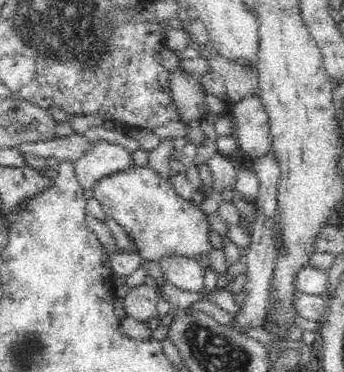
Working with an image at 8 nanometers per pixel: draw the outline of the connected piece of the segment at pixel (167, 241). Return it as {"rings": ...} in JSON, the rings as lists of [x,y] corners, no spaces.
{"rings":[[[137,165],[114,172],[100,178],[91,188],[90,196],[95,197],[104,209],[107,217],[115,220],[127,235],[133,239],[130,249],[141,257],[141,261],[161,261],[165,257],[187,257],[196,260],[197,256],[209,255],[212,246],[209,242],[208,215],[192,201],[187,201],[177,194],[173,183],[168,177],[161,176],[153,168]]]}

